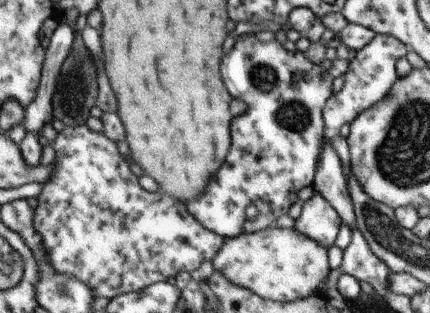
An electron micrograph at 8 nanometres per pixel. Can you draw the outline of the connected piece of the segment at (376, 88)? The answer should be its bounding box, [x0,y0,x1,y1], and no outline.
[322,35,407,129]

